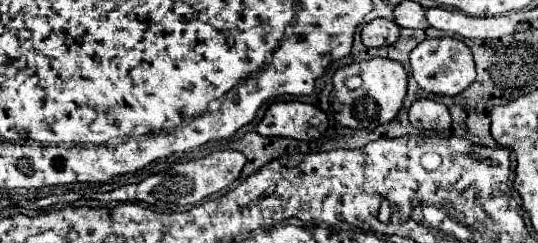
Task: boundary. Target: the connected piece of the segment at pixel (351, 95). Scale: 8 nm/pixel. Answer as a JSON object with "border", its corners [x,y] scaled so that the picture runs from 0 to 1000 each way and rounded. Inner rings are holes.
{"border":[[[697,235],[690,251],[634,276],[619,309],[619,399],[630,416],[630,449],[623,465],[623,490],[634,514],[652,523],[652,531],[693,539],[704,514],[730,498],[749,440],[753,391],[757,391],[757,300],[753,300],[749,267],[742,267],[742,251]],[[656,309],[667,309],[675,325],[671,366],[652,374],[641,358],[641,325],[656,317]]]}

